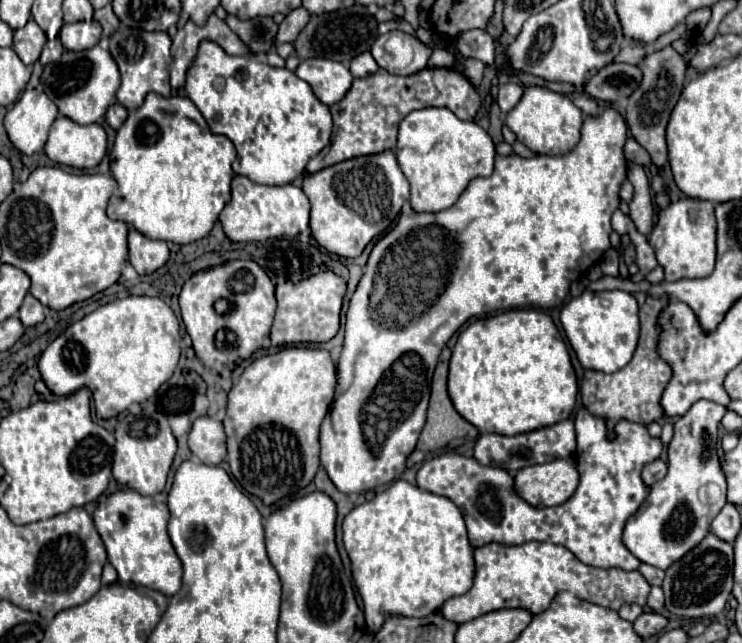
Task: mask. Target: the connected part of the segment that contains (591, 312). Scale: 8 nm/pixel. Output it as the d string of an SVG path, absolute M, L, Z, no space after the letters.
M584 290L580 296L572 298L562 308L560 322L564 326L572 350L576 352L584 368L600 372L616 372L632 360L640 332L639 306L632 294L622 290L612 292Z

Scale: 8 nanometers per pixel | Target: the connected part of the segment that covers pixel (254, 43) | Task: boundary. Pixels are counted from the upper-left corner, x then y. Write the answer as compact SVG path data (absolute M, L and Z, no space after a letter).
M228 14L226 24L232 28L234 34L238 34L238 38L246 44L246 48L254 56L256 54L268 54L270 50L276 48L278 24L270 16L240 20L240 18L234 18L232 14Z

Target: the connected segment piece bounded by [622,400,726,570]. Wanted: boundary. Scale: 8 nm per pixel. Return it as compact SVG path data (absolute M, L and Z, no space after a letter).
M698 400L674 422L674 438L668 444L668 474L656 482L624 528L624 546L640 560L666 570L688 554L710 532L710 524L726 504L726 478L720 470L718 424L726 414L724 406Z

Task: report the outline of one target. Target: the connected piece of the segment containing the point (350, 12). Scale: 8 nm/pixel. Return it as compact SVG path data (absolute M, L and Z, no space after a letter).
M354 4L352 8L340 8L336 10L340 14L320 14L312 16L306 28L300 32L300 36L294 42L298 58L330 58L342 64L348 64L354 56L368 52L378 36L378 22L368 12L366 6Z

